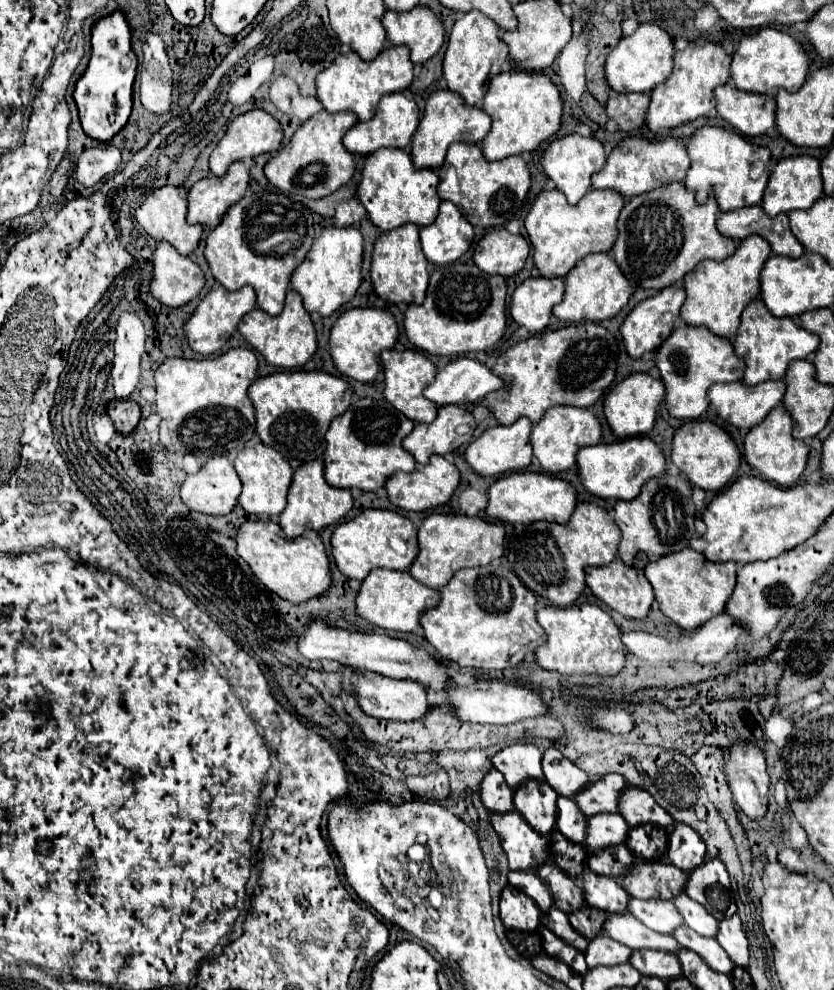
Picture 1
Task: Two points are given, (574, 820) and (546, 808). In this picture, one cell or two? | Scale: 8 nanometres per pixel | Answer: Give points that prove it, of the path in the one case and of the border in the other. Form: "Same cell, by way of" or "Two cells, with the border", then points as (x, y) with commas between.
Two cells, with the border (555, 829), (558, 813), (557, 801), (559, 796)

